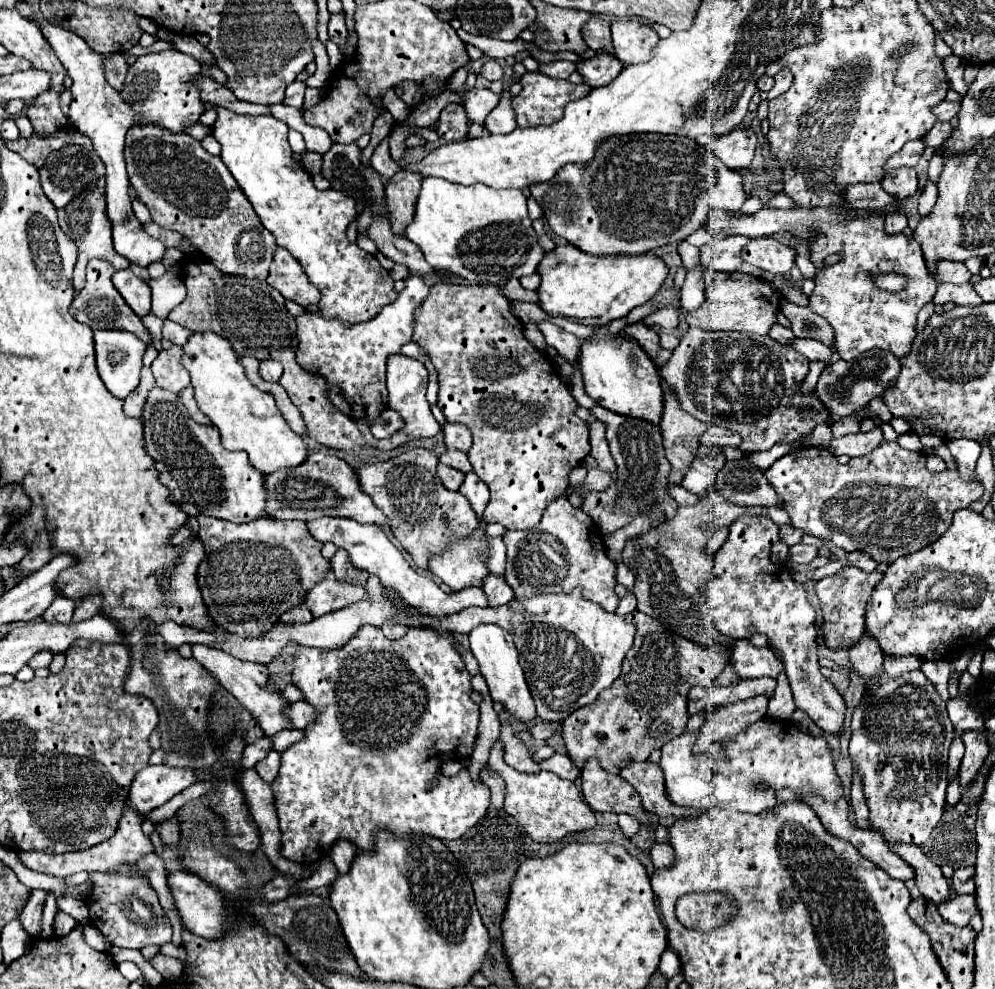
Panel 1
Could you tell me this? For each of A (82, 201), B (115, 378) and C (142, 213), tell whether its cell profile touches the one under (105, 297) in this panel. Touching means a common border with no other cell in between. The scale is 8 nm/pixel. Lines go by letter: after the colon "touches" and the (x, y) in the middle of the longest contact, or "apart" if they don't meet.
A: touches (86, 267)
B: touches (124, 329)
C: apart

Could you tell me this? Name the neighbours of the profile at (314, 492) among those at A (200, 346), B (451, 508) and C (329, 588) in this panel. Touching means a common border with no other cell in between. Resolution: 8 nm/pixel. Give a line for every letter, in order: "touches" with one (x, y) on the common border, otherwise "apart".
A: touches (288, 467)
B: touches (371, 498)
C: apart

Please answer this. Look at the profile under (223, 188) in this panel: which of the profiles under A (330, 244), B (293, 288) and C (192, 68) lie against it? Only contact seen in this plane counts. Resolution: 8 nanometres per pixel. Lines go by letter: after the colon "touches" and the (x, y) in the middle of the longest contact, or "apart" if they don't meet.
A: touches (248, 200)
B: touches (271, 262)
C: touches (160, 127)

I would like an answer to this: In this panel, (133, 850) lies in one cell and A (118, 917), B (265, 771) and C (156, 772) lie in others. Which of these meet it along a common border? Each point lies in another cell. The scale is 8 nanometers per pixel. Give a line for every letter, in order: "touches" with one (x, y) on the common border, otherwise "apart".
A: touches (103, 871)
B: apart
C: touches (134, 809)

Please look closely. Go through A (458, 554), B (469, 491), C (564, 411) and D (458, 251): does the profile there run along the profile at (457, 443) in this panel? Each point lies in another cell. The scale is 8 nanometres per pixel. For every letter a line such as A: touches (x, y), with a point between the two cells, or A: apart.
A: apart
B: apart
C: touches (468, 430)
D: apart

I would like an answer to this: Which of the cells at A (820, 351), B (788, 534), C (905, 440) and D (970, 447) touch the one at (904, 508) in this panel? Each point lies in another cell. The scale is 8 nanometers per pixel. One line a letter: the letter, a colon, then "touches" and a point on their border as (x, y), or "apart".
A: apart
B: touches (797, 527)
C: touches (907, 448)
D: touches (962, 477)

